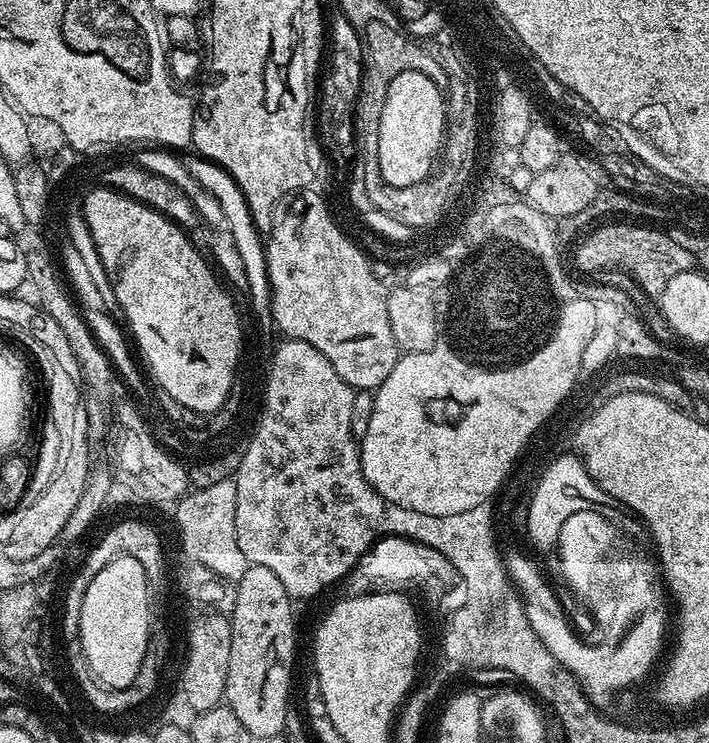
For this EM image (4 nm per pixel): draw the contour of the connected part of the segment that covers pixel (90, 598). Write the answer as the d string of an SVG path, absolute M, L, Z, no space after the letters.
M114 558L110 566L102 566L98 574L94 574L94 582L86 589L82 601L82 612L78 642L84 651L84 660L93 672L95 679L107 688L130 688L142 666L143 656L148 648L150 631L150 585L142 570L142 562L134 558Z

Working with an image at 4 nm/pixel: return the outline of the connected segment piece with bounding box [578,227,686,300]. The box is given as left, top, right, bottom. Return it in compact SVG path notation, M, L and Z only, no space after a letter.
M605 227L592 232L590 240L582 246L582 250L578 254L580 272L588 274L606 268L610 270L618 267L621 271L632 276L641 291L650 299L659 299L660 295L666 290L666 282L670 282L670 278L674 278L686 270L684 257L674 249L678 241L677 237L670 234L667 240L664 240L667 234L669 233L664 231L662 235L656 236L656 233L636 230L636 228L616 227Z

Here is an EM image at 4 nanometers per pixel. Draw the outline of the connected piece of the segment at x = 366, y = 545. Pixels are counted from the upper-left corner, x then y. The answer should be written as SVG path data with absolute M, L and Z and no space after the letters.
M288 344L288 347L281 348L280 354L276 358L275 372L272 372L267 412L264 413L259 436L254 437L249 442L249 448L234 473L236 489L238 490L238 506L234 510L238 550L242 554L246 554L249 565L266 566L266 570L271 570L281 580L282 586L286 586L288 595L296 602L308 600L311 596L326 591L331 584L336 584L339 580L341 583L348 573L355 568L356 563L368 553L369 548L376 543L378 533L381 531L381 529L379 530L380 523L384 524L386 520L386 505L380 495L370 486L370 482L366 482L364 471L360 465L358 440L352 434L350 410L354 410L355 397L354 389L345 380L338 378L338 370L334 370L334 366L330 366L329 361L325 362L325 360L320 359L320 356L311 348L305 347L304 344Z

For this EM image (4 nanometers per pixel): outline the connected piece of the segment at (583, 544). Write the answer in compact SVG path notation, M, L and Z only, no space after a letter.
M584 506L582 510L573 509L567 516L559 532L556 547L560 574L571 592L582 602L589 616L598 618L606 628L613 628L622 635L627 631L626 622L636 614L650 612L656 606L656 578L662 574L659 563L630 537L626 536L614 523L597 509Z

